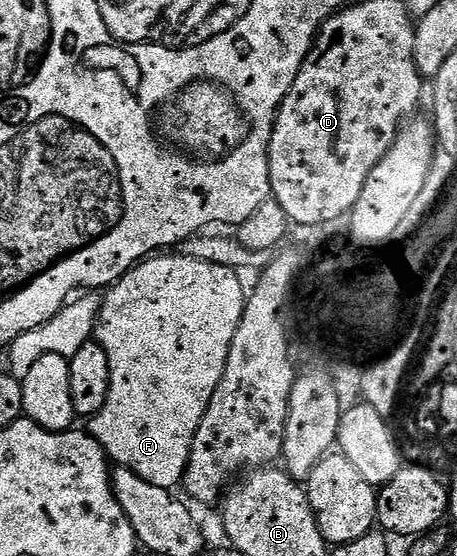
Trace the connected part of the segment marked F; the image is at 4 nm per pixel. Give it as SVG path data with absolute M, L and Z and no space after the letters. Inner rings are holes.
M166 252L161 256L151 256L132 267L119 282L115 282L105 291L102 298L102 310L98 314L96 327L96 340L104 348L104 352L108 352L110 391L104 408L100 408L100 412L96 412L93 418L89 419L88 433L103 446L106 450L106 457L111 463L136 472L136 476L140 476L142 480L148 480L148 484L156 484L156 488L173 491L181 487L186 477L186 469L190 467L190 453L192 444L196 440L196 428L200 428L200 420L204 420L204 412L208 412L208 404L224 376L224 368L228 364L228 352L232 348L236 328L246 310L248 290L247 287L242 287L242 282L238 277L240 277L239 271L228 268L224 264L196 260L184 256L181 252Z

